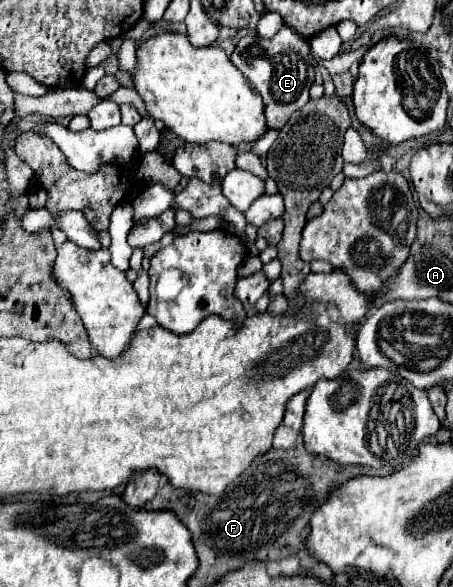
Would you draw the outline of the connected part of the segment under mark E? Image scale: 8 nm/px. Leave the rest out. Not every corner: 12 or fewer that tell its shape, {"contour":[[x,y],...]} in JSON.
{"contour":[[293,29],[239,39],[231,61],[267,129],[309,101],[311,49]]}

